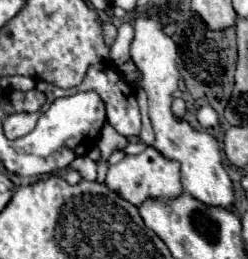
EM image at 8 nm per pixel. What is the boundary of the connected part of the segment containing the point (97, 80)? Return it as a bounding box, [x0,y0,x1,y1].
[37,63,141,137]

